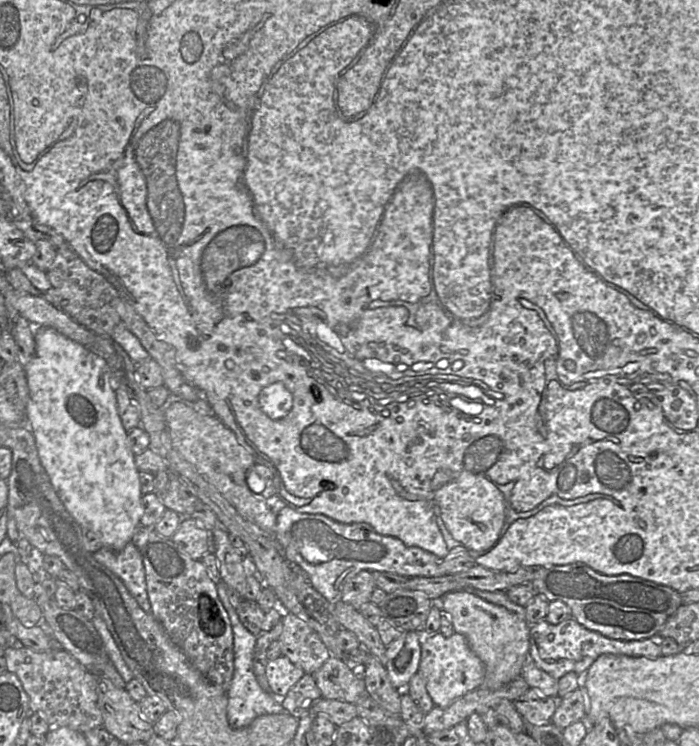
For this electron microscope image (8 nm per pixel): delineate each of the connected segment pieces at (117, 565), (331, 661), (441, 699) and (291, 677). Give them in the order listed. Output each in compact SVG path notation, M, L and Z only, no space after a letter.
M129 542L121 551L102 547L93 553L94 559L121 579L139 606L152 614L147 594L143 558L137 547Z
M331 655L311 676L325 699L356 704L366 694L363 678L355 676L347 663L337 656Z
M438 631L422 637L417 673L423 678L434 706L447 707L458 698L481 686L485 676L485 667L470 649L462 634L455 632L449 637L444 637Z
M284 655L274 660L269 660L265 673L272 694L279 699L284 698L290 688L305 675L301 668L294 665Z

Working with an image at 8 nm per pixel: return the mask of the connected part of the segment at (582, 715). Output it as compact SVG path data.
M578 687L559 700L558 706L551 718L551 723L563 730L572 723L586 718L589 712L589 700L586 689Z

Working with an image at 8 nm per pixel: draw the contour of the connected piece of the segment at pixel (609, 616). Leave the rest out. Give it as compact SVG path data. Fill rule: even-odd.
M583 563L542 566L531 581L536 594L542 594L551 601L562 601L571 609L572 618L585 628L617 640L643 640L656 638L668 618L682 605L680 594L671 587L629 574L605 575Z

